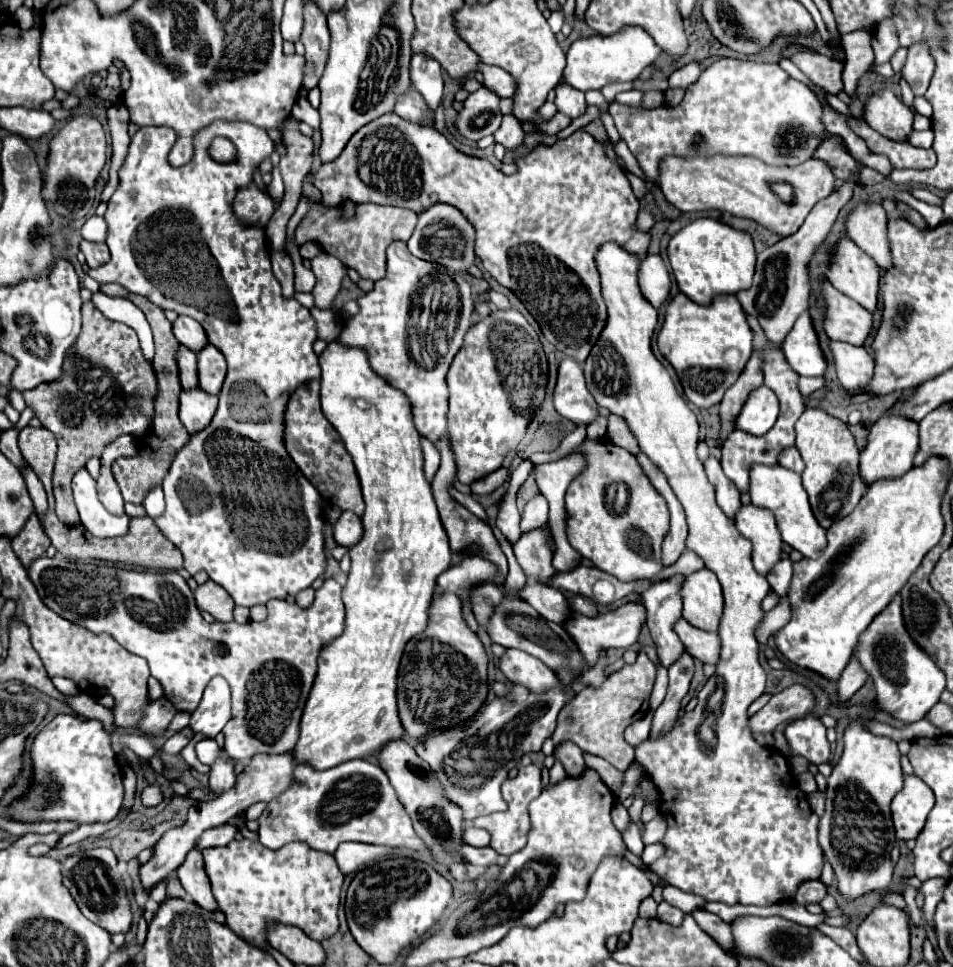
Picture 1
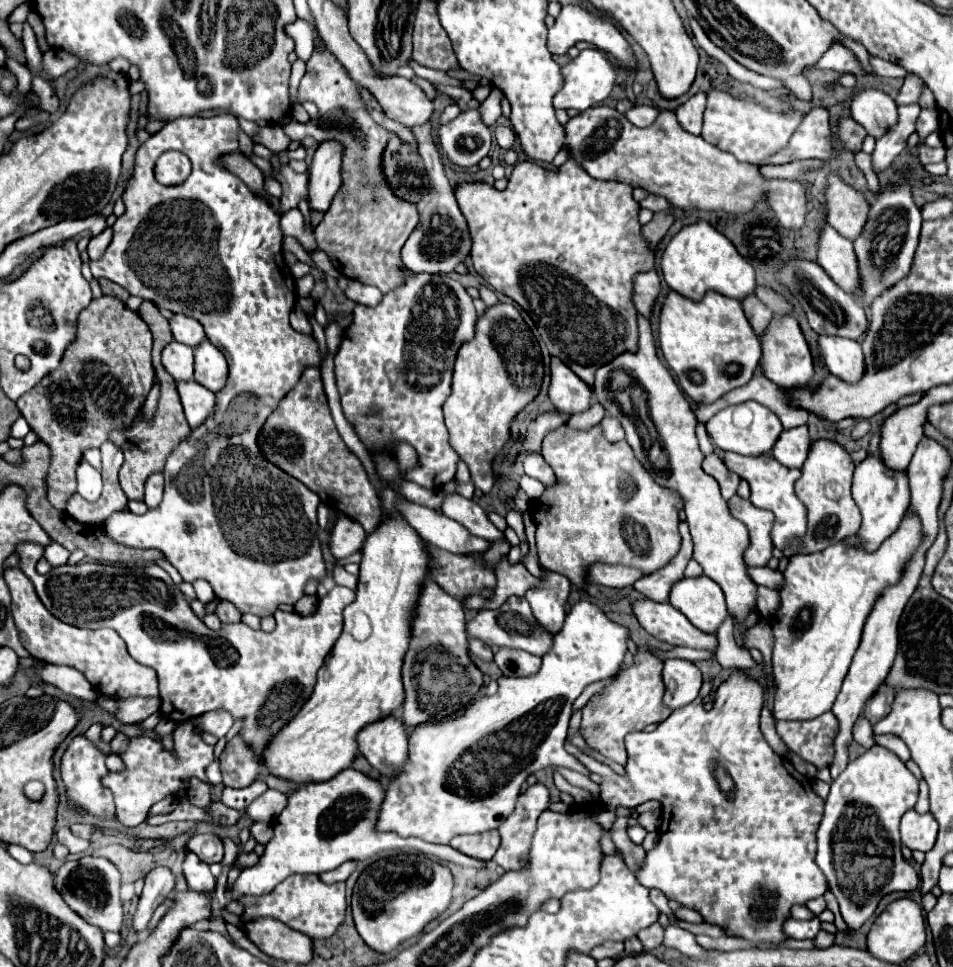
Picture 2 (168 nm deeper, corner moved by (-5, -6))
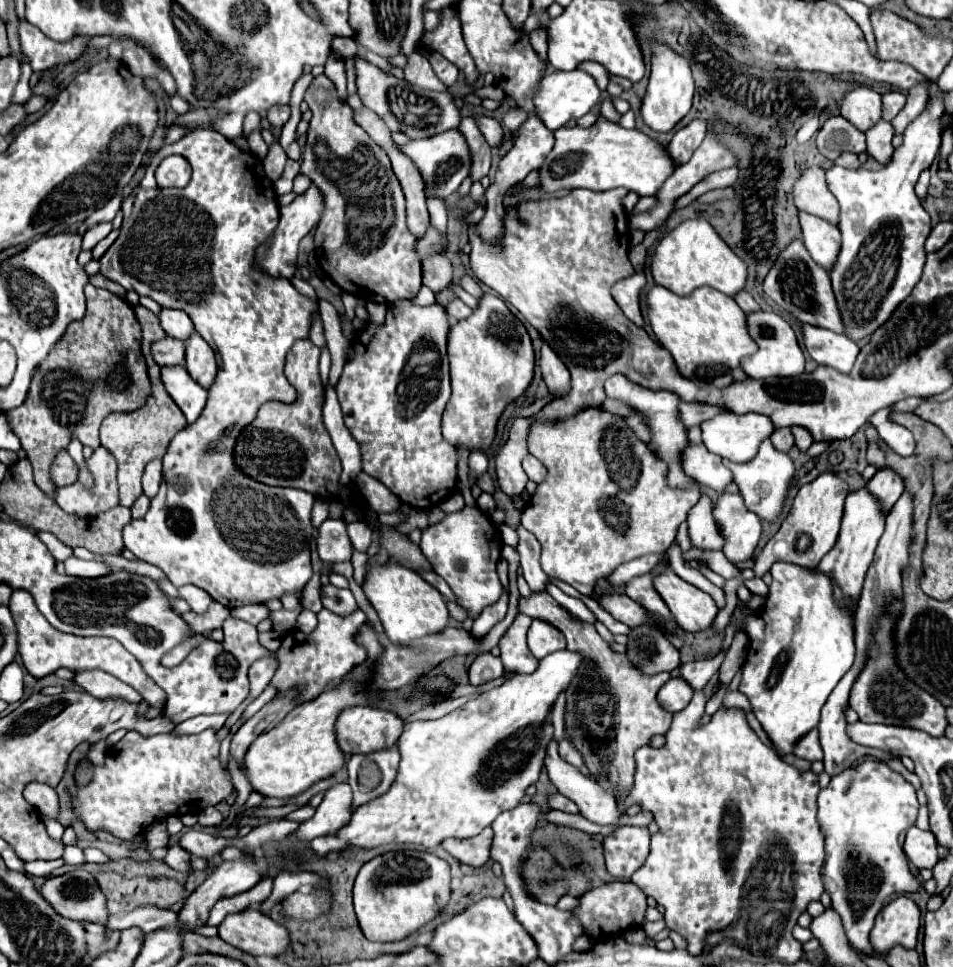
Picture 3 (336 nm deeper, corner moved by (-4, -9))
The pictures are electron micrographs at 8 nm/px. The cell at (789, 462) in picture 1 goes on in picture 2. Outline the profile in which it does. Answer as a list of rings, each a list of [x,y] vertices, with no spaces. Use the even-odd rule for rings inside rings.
[[[796,426],[780,434],[772,448],[772,456],[788,468],[802,468],[808,456],[808,448],[810,448],[808,426]]]

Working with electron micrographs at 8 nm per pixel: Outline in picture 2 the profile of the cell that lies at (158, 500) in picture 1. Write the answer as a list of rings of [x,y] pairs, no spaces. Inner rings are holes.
[[[158,472],[146,480],[146,498],[144,498],[146,506],[158,508],[162,502],[162,494],[164,494],[164,476]]]

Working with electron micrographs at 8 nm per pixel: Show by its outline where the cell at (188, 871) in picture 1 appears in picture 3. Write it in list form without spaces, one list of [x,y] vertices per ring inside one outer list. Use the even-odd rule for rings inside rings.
[[[179,845],[167,847],[167,855],[163,857],[163,861],[165,861],[171,869],[175,869],[175,871],[179,871],[179,873],[191,871],[191,865],[189,865],[189,853],[187,853],[183,847],[179,847]]]

